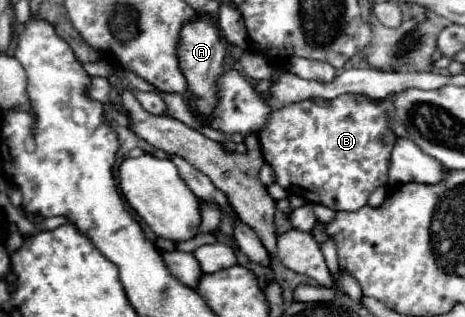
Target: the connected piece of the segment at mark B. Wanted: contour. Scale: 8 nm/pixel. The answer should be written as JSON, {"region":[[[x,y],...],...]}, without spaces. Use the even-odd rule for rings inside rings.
{"region":[[[344,93],[324,103],[306,99],[276,109],[258,139],[264,159],[276,171],[276,183],[288,193],[322,203],[332,211],[356,211],[366,205],[376,187],[388,181],[390,153],[398,139],[388,125],[392,113],[392,97],[376,101]]]}

